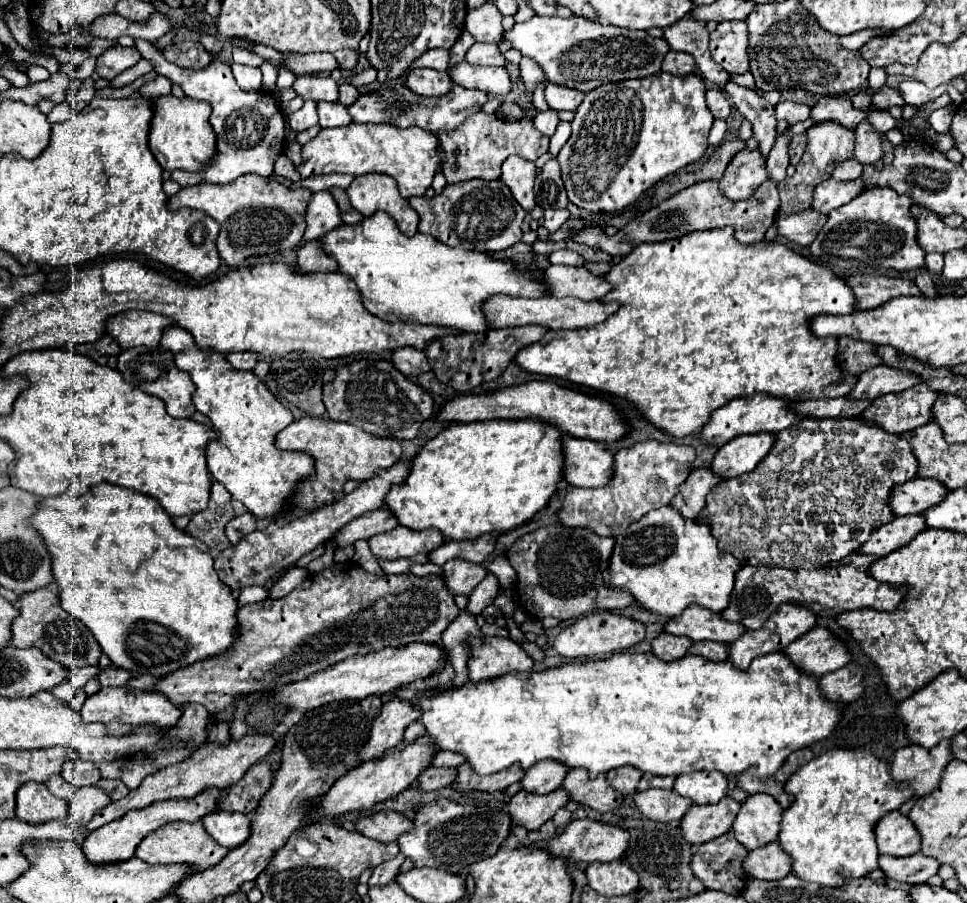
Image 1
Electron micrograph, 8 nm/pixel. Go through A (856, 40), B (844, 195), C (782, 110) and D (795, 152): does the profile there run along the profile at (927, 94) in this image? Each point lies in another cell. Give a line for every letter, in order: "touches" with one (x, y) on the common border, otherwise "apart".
A: apart
B: apart
C: apart
D: apart

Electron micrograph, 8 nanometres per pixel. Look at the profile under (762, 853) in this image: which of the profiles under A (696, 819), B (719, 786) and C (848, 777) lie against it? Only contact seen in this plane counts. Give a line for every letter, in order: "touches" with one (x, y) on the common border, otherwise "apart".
A: apart
B: apart
C: touches (786, 854)

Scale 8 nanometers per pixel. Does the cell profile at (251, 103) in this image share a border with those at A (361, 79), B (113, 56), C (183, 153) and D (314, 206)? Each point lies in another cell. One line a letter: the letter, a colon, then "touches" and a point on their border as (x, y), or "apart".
A: apart
B: touches (138, 51)
C: touches (209, 123)
D: apart

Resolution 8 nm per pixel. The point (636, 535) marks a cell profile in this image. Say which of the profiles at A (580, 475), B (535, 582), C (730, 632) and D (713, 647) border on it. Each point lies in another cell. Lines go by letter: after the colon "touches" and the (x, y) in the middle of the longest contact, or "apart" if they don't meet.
A: apart
B: touches (607, 575)
C: touches (697, 605)
D: apart

